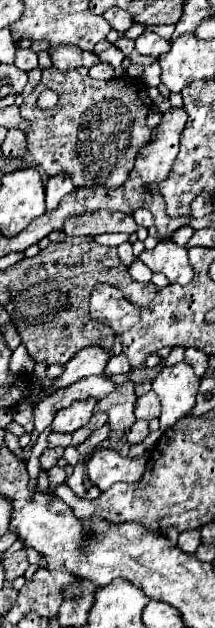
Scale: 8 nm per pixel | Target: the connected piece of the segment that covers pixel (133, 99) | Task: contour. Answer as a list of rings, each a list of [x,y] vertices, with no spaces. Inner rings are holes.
[[[57,68],[43,70],[41,84],[21,106],[21,116],[31,122],[31,128],[25,132],[27,150],[21,158],[29,166],[41,168],[47,176],[65,172],[75,186],[101,184],[119,188],[127,180],[139,150],[151,140],[153,132],[147,126],[149,108],[151,98],[141,78],[123,74],[111,80],[95,80],[87,74],[87,68],[67,72]],[[47,88],[57,92],[59,102],[51,110],[41,110],[37,98]]]

